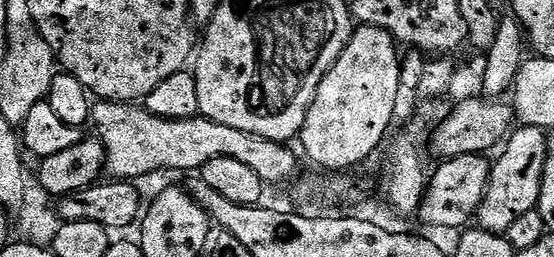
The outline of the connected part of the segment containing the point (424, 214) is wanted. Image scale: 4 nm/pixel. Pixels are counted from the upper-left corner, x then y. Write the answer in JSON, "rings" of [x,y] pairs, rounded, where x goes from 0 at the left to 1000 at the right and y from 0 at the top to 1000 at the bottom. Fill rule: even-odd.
{"rings":[[[845,599],[798,626],[794,638],[798,646],[783,677],[780,665],[773,689],[756,844],[774,879],[830,899],[856,860],[861,813],[868,805],[875,755],[883,743],[886,630],[874,599]]]}

